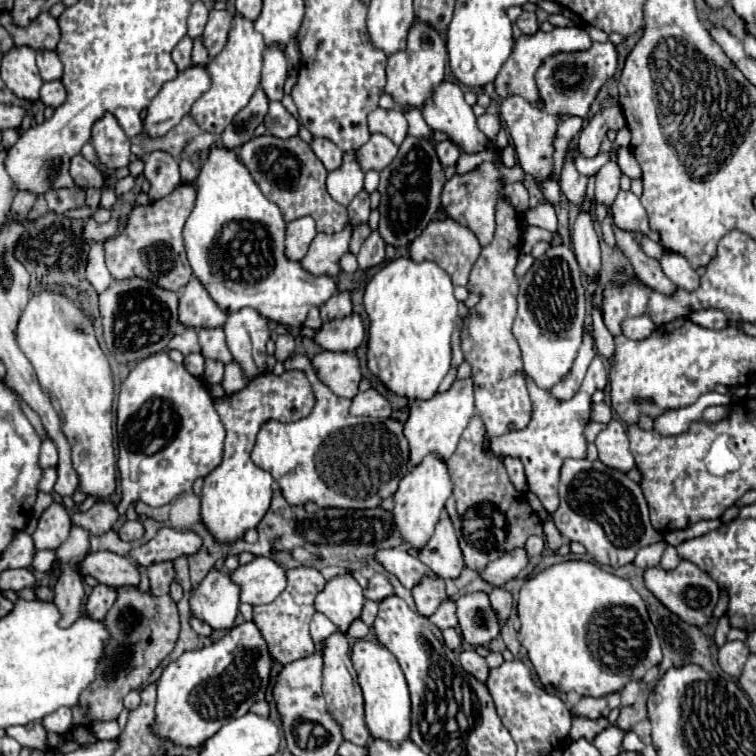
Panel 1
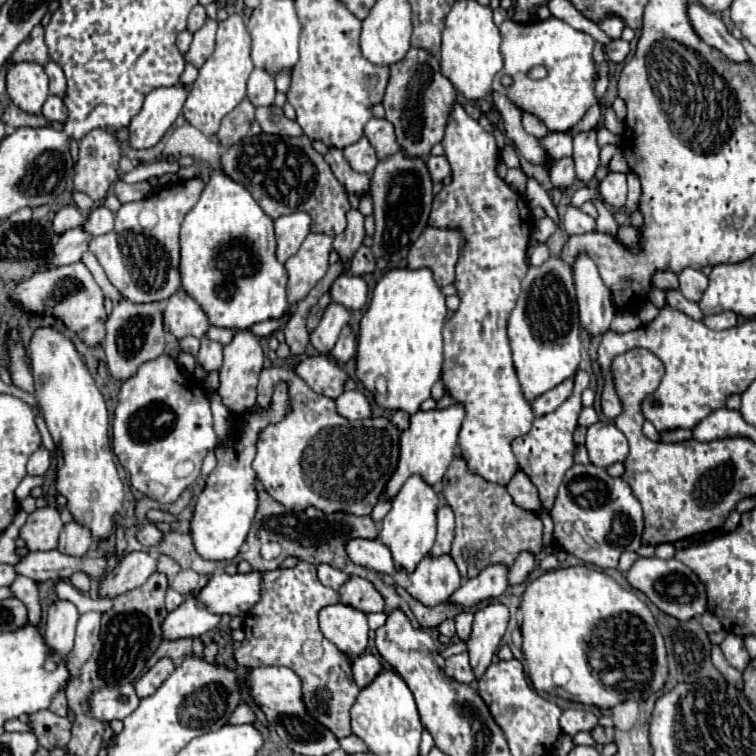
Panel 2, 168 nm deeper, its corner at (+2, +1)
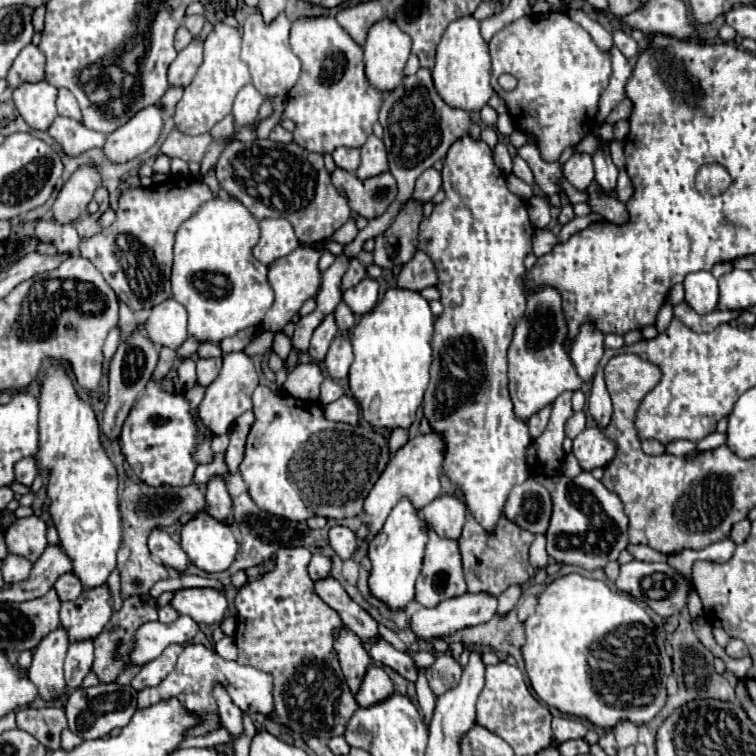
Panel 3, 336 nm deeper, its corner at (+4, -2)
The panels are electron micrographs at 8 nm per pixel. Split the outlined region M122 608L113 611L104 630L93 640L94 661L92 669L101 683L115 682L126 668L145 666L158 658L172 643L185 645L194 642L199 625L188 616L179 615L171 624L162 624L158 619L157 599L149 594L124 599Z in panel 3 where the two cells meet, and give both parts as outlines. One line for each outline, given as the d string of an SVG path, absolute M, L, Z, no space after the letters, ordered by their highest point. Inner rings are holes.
M149 594L132 596L124 599L122 608L113 611L104 630L93 640L94 661L92 669L101 683L115 682L116 678L123 673L127 663L130 662L130 652L133 647L133 635L136 630L146 622L157 621L158 605L157 599Z
M179 615L171 624L162 624L160 621L146 622L133 635L130 662L125 669L145 666L158 658L172 643L185 645L194 642L196 633L200 634L199 625L188 616Z

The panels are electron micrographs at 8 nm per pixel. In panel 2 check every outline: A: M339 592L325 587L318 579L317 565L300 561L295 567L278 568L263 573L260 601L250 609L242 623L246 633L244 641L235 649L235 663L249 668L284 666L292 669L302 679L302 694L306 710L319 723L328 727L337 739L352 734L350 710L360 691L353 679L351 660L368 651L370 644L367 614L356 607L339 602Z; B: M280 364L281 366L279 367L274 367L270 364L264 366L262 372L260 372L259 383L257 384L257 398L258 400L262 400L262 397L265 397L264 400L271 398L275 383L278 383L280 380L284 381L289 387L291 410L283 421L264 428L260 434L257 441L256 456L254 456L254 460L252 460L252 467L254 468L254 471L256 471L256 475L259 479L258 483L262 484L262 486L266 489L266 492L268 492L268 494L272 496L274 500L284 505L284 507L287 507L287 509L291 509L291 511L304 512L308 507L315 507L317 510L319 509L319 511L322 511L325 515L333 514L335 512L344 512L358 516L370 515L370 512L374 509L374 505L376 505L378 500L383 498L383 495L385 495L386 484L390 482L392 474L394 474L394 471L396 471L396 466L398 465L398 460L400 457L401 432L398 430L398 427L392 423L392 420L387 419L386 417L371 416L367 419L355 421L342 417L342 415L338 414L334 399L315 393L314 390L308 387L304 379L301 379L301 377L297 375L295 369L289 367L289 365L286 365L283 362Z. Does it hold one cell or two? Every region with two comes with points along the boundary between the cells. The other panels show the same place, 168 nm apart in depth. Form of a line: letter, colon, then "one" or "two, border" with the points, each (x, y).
A: two, border (338, 602), (326, 604), (317, 613), (318, 625), (321, 632), (351, 658)
B: one

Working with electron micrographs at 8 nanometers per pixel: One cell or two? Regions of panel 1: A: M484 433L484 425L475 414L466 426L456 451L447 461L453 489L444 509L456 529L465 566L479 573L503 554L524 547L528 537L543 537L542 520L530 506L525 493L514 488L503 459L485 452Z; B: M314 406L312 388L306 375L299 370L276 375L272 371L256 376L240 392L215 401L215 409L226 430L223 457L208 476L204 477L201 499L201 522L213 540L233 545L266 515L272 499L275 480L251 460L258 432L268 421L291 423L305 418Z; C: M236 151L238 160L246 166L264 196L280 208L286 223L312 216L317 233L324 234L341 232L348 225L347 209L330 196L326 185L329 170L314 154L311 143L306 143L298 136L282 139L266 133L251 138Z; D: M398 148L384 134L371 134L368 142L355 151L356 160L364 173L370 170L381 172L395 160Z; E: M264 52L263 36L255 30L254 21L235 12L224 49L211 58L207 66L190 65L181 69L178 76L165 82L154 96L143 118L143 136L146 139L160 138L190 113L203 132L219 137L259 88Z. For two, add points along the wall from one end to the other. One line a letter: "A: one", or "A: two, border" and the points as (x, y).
A: one
B: one
C: one
D: one
E: two, border (206, 66), (209, 86), (191, 105), (190, 112)

